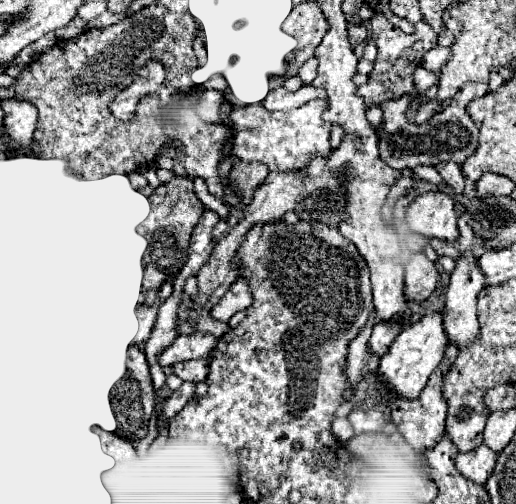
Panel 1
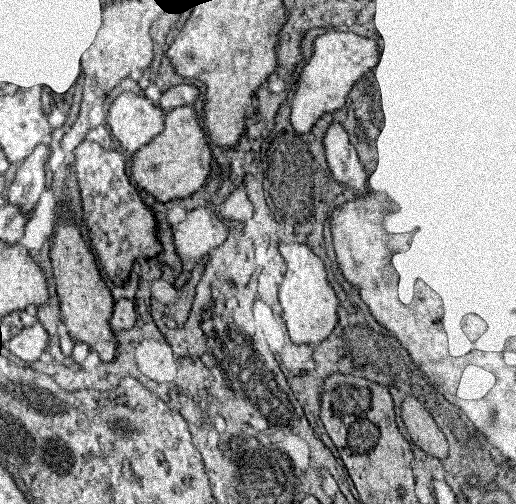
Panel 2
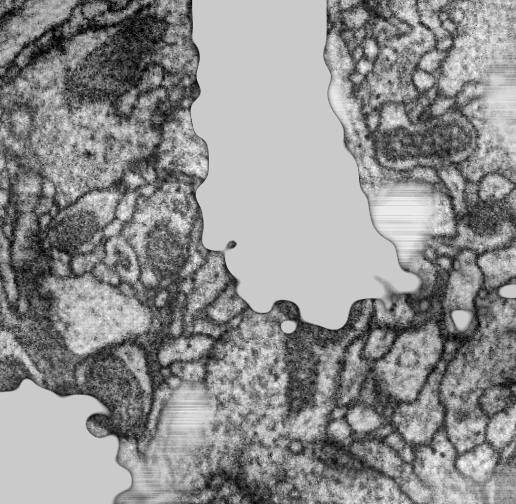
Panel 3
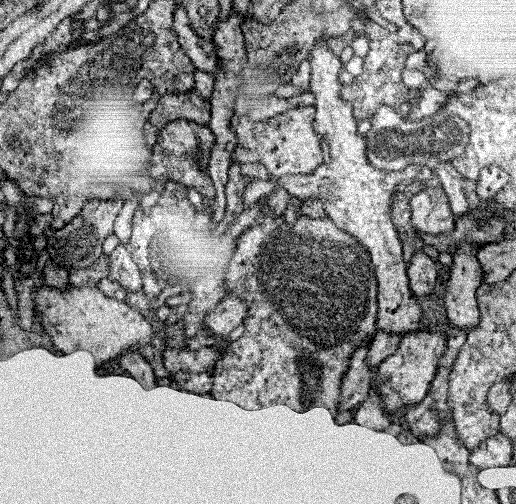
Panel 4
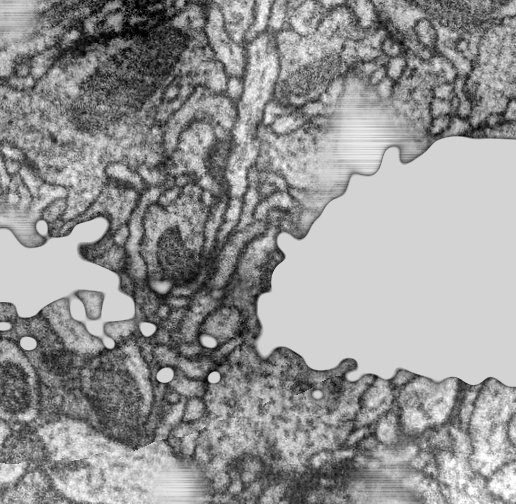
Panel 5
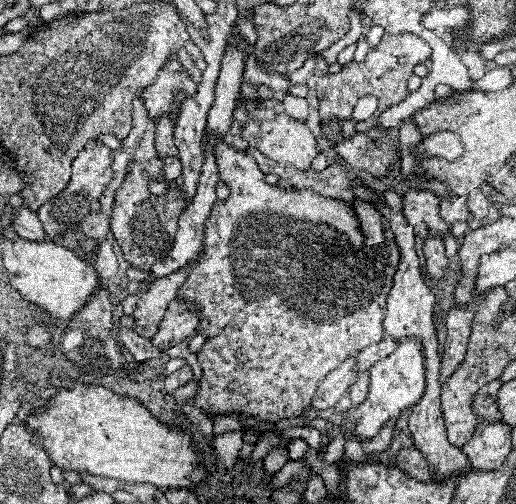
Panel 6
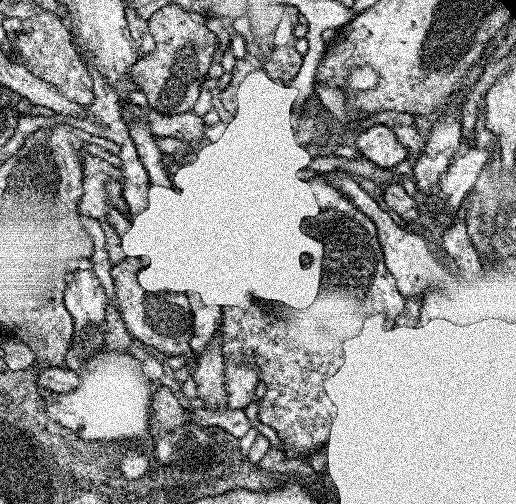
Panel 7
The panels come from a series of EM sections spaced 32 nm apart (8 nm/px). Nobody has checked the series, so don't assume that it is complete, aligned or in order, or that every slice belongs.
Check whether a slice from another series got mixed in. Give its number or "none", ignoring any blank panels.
2

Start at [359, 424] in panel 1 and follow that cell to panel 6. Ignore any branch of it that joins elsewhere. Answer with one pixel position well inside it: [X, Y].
[360, 392]

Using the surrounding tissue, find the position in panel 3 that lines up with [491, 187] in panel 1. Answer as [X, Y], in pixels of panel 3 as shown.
[491, 187]

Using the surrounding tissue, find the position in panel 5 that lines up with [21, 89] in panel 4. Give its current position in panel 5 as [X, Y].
[51, 75]

